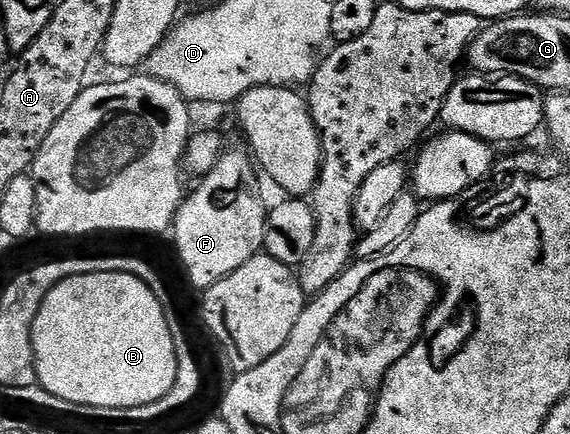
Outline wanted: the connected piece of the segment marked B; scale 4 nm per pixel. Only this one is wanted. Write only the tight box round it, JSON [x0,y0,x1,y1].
[33,270,177,408]

